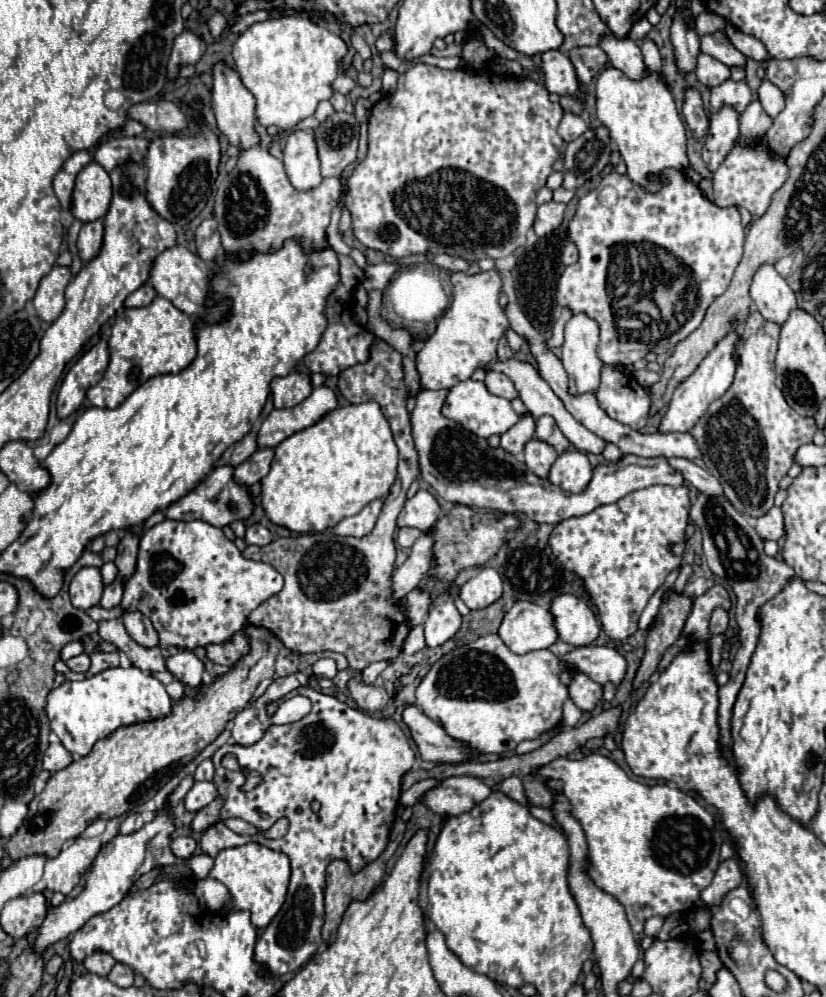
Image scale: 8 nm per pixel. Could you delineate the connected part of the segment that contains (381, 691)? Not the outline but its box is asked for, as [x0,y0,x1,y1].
[347,674,389,712]

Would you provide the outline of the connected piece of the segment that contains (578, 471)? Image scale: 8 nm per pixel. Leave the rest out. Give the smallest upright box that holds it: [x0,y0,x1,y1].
[549,450,593,492]

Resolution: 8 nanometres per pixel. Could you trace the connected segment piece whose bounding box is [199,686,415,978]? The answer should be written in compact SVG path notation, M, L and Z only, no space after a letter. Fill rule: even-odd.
M311 686L295 688L295 690L293 690L291 694L287 694L285 698L295 696L295 694L303 694L303 696L307 696L307 698L313 702L313 710L311 710L305 718L301 718L301 720L295 722L295 724L285 724L285 726L275 726L275 724L271 724L271 726L267 728L267 732L263 734L263 738L257 740L255 744L251 744L251 746L221 746L221 748L213 754L213 758L211 758L213 764L215 764L215 778L213 778L213 782L215 782L215 786L217 786L217 790L219 790L219 796L225 800L225 804L223 804L221 814L219 814L221 820L203 832L201 842L199 842L199 844L201 844L201 850L203 850L205 854L213 856L213 858L217 856L219 850L223 850L223 848L233 848L233 846L241 846L241 844L247 844L249 840L259 842L259 844L265 844L265 846L269 846L269 848L273 848L273 850L279 850L279 852L285 852L285 854L289 856L289 860L291 860L291 882L289 882L287 900L285 900L285 904L281 906L281 910L277 912L277 916L271 920L271 924L269 924L269 926L263 930L263 934L259 936L257 946L255 946L255 956L253 956L255 962L257 962L257 966L263 966L263 968L267 970L267 974L271 974L271 976L275 976L275 978L287 978L289 974L297 972L297 970L317 952L317 948L319 948L321 926L323 926L323 890L325 890L325 868L327 868L327 864L329 864L333 858L345 858L345 860L349 860L352 872L357 872L357 870L361 870L367 862L375 860L375 858L385 850L387 838L389 838L389 830L391 830L393 820L395 820L395 806L397 806L399 794L401 794L401 778L403 778L403 774L409 772L409 770L413 768L413 764L415 764L415 752L413 752L411 744L409 744L409 738L403 734L403 730L401 730L393 720L373 718L373 716L369 716L369 714L365 714L365 712L361 712L361 710L357 710L357 708L349 708L347 704L339 702L335 696L321 694L319 690L315 690L315 688L311 688ZM227 752L233 752L233 754L237 756L239 766L241 766L239 772L225 770L225 768L221 766L221 758L223 758L223 754L227 754ZM243 770L253 770L253 772L257 772L257 774L261 776L261 782L259 782L253 790L249 790L249 792L243 792L243 790L241 790L241 786L243 786L245 780L247 780ZM311 802L319 802L319 804L321 804L319 812L313 812L313 810L311 810ZM281 816L287 816L287 818L289 818L289 832L287 832L283 838L279 838L279 840L267 840L267 838L263 836L263 832L267 832ZM227 818L241 818L241 820L253 824L253 826L259 830L259 834L255 834L255 836L235 834L233 830L229 830L229 828L223 824L223 820L227 820Z

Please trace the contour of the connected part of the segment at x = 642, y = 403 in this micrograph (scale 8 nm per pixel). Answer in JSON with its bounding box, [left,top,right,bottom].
[595,366,649,430]

